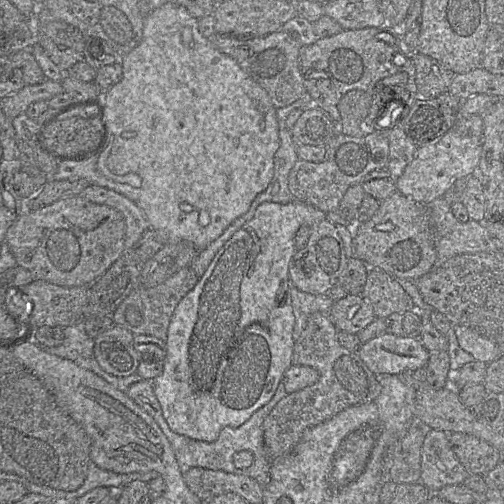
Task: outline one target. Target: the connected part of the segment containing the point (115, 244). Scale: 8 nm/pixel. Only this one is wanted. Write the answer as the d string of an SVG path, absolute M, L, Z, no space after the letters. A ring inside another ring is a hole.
M77 195L77 196L59 199L54 203L35 211L25 211L8 228L5 236L5 241L7 242L10 251L16 260L17 265L28 270L33 276L33 280L44 280L49 283L63 287L74 287L74 286L89 286L100 276L102 276L123 253L124 237L125 237L125 221L121 212L107 205L96 204L87 201L84 198L82 198L80 195Z

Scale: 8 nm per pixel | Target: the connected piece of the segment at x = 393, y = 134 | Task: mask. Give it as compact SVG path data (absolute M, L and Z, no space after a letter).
M397 126L387 134L389 155L386 171L396 180L414 159L418 147L407 136L402 126Z

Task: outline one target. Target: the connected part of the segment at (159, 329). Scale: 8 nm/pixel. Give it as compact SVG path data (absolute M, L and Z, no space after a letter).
M186 266L157 286L139 285L116 308L111 316L113 324L124 327L134 336L154 336L166 342L168 326L177 304L195 287L198 279L193 269Z

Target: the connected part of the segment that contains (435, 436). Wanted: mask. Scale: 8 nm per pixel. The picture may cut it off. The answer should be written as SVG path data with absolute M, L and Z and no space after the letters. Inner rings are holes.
M429 430L421 449L420 479L423 485L437 493L447 485L460 485L469 476L450 447L448 433Z

